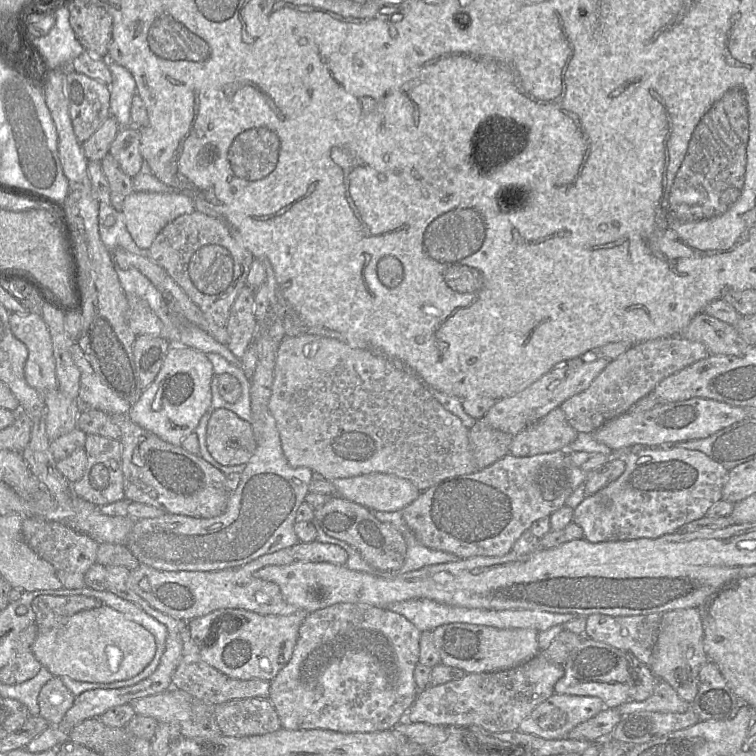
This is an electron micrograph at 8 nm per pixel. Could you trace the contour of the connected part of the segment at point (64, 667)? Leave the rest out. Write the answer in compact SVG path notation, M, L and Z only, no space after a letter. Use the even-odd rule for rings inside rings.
M102 605L98 608L80 611L64 624L48 632L39 631L32 651L41 665L54 676L69 676L82 682L110 683L127 680L141 673L153 660L156 648L154 635L145 627L112 607Z

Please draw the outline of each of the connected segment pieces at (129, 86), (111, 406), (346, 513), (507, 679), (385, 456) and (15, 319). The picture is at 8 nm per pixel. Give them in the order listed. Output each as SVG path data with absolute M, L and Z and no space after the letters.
M107 60L107 66L111 72L112 82L110 87L110 116L113 116L120 128L131 125L130 108L136 83L132 74L115 61Z
M74 343L70 349L72 359L80 371L78 399L83 407L101 410L108 415L127 415L130 405L117 396L92 368L81 347Z
M331 495L322 507L314 510L314 519L323 532L355 548L377 570L396 571L405 561L407 545L402 533L391 524L381 522L365 506Z
M541 653L510 669L466 673L459 679L420 690L405 719L438 726L477 726L491 733L514 731L534 708L555 693L554 686L563 674L563 665L550 662Z
M316 335L285 336L283 338L276 356L268 409L276 421L282 450L288 464L293 468L310 468L312 472L319 472L330 481L369 473L385 473L405 478L423 492L446 479L472 474L480 470L471 451L469 429L457 416L446 410L416 379L398 370L390 361L368 351L351 348L334 338Z
M10 312L10 328L28 350L24 376L29 386L42 395L57 389L55 360L48 328L40 314Z

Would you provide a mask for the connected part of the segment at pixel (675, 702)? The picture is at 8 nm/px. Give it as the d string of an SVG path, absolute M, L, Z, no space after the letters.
M658 679L653 693L646 700L628 700L617 711L623 716L637 711L684 713L689 709L690 703L684 701L667 682Z

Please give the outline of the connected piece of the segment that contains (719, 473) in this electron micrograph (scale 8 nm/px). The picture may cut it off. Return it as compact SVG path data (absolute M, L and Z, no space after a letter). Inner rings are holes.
M631 446L627 448L633 448L632 451L628 452L624 457L625 470L623 474L611 482L605 488L601 489L597 493L585 497L582 502L574 509L573 522L579 525L584 531L584 537L586 540L592 543L609 542L609 541L623 541L633 540L638 538L649 538L654 539L661 537L665 534L676 532L678 528L683 525L700 519L706 516L706 512L716 502L721 500L723 487L728 477L729 471L722 465L712 460L703 452L697 450L689 450L680 447L672 446L661 446L661 447L644 447L644 446Z

